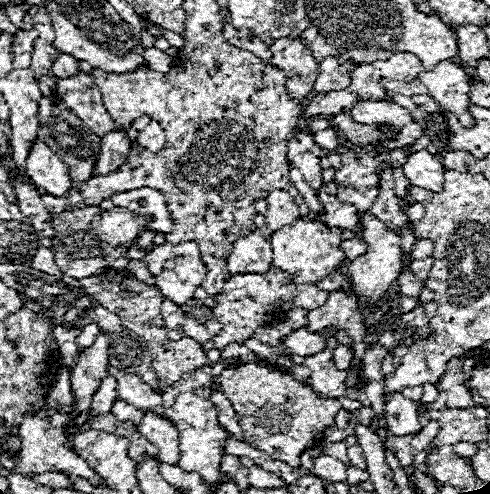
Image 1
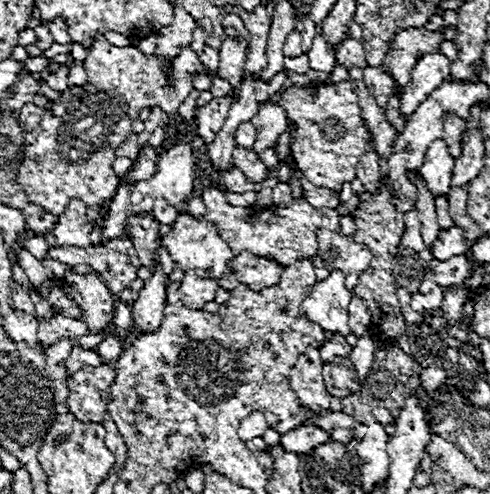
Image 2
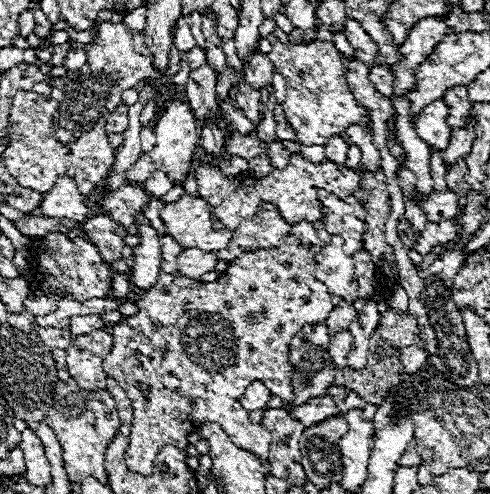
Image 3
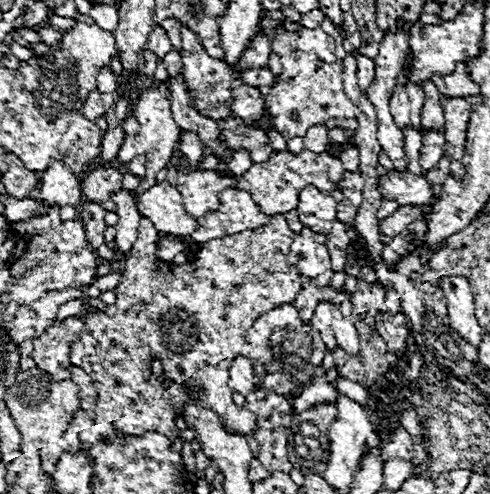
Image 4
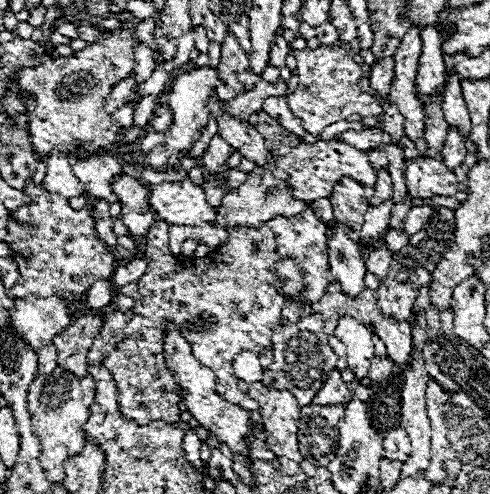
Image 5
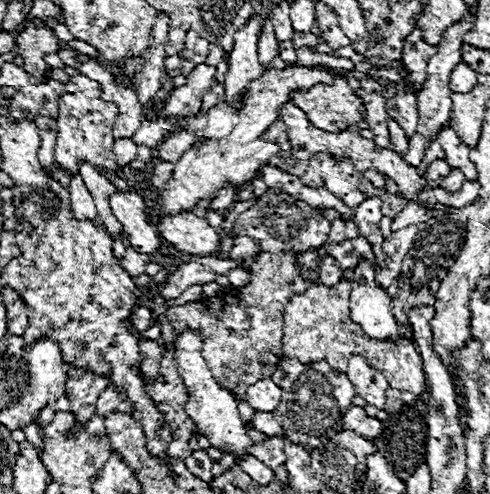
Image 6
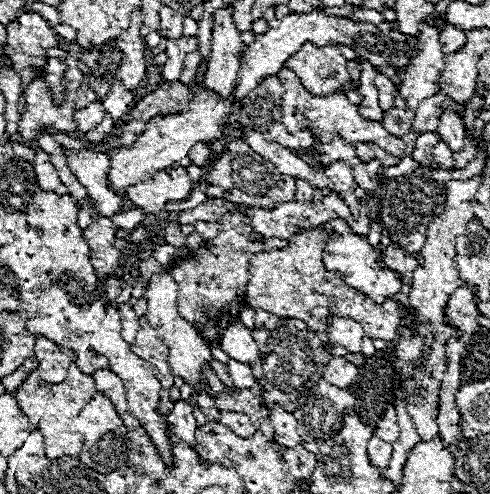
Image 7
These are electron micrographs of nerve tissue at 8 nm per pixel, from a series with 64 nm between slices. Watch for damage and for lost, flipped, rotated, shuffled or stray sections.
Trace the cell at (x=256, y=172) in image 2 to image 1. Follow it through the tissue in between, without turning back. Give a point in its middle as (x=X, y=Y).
(x=299, y=341)

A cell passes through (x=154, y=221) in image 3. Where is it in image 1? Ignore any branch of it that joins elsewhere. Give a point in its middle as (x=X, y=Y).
(x=308, y=195)

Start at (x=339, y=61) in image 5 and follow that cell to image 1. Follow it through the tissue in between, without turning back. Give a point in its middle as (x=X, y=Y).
(x=282, y=417)

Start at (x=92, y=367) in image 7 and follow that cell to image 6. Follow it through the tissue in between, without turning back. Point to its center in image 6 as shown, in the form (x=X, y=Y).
(x=108, y=401)

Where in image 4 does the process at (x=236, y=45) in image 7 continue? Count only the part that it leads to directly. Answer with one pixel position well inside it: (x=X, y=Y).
(x=243, y=15)

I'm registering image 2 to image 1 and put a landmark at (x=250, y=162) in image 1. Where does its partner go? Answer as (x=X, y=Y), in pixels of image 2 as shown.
(x=193, y=346)

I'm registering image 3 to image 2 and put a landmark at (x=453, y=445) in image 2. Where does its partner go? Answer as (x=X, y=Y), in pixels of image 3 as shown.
(x=436, y=423)

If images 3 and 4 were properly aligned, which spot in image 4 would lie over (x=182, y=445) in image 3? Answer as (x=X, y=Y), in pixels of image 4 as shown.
(x=169, y=433)

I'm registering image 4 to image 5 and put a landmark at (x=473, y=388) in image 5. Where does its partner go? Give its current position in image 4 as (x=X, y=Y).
(x=474, y=383)

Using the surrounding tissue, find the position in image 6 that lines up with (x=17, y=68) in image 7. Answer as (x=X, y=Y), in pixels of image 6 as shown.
(x=24, y=77)

